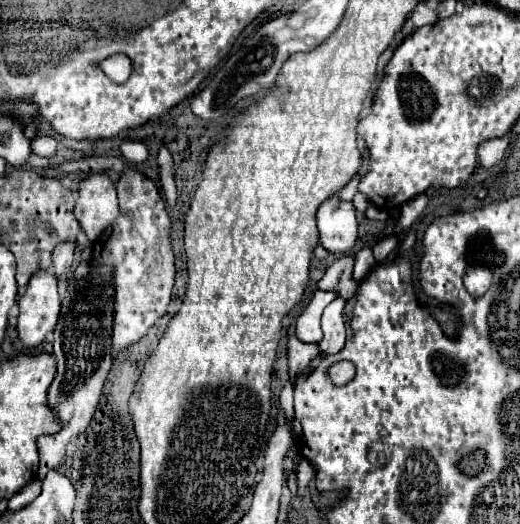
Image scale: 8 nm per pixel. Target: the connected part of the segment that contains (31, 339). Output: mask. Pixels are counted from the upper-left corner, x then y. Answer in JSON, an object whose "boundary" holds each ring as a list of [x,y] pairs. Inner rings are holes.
{"boundary":[[[37,271],[25,293],[19,299],[19,337],[21,341],[35,349],[39,343],[45,341],[47,331],[55,329],[59,319],[59,291],[57,291],[57,277],[51,271]]]}

